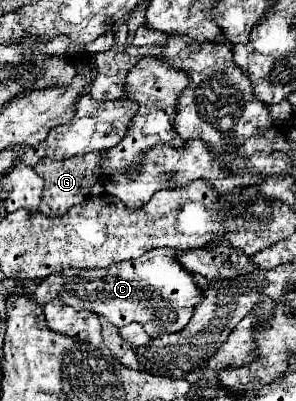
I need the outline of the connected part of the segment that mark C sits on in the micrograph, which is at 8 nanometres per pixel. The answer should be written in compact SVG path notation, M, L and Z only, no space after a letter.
M154 248L142 258L112 264L108 268L68 268L44 278L32 294L32 300L36 300L38 304L46 304L48 300L60 298L64 300L64 304L76 310L90 310L98 316L104 316L118 328L130 322L138 322L152 338L164 332L180 332L190 322L194 306L200 302L202 294L194 282L192 272L188 272L176 260L178 254L180 252L172 248Z

